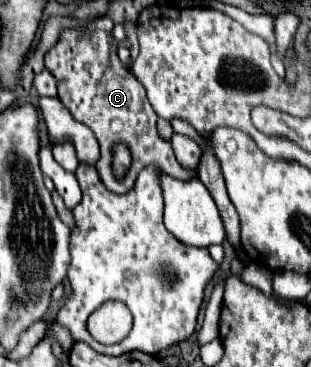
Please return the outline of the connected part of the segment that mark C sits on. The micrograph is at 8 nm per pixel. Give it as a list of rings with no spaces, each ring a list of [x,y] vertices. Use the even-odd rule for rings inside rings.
[[[107,16],[79,28],[63,30],[57,44],[45,54],[45,66],[53,72],[59,86],[59,100],[73,114],[73,118],[89,126],[99,140],[101,158],[95,166],[103,184],[115,194],[125,194],[131,190],[135,174],[139,174],[149,164],[159,164],[159,168],[173,178],[191,180],[195,174],[181,170],[171,142],[157,132],[157,114],[149,106],[145,88],[117,58],[117,40],[113,38],[111,30],[113,22]],[[119,142],[123,142],[131,152],[131,166],[123,178],[113,174],[113,148]]]

